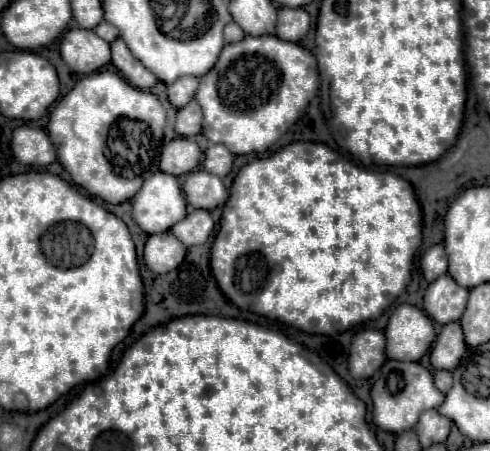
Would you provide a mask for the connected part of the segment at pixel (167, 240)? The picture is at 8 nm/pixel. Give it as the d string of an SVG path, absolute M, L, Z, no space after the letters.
M170 233L150 235L144 247L144 263L154 273L168 273L176 269L186 255L186 247Z

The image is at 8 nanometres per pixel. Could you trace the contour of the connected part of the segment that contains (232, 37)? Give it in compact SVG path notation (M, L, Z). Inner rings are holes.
M230 21L230 23L226 25L226 29L224 29L224 41L226 41L226 43L236 43L236 41L242 39L242 37L244 37L242 27L240 27L238 23Z

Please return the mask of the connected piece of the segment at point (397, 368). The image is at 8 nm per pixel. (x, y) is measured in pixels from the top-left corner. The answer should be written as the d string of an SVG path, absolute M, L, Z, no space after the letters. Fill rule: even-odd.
M386 361L380 371L374 375L372 383L372 419L374 425L388 433L402 433L416 425L418 415L426 409L436 409L442 405L444 393L434 387L432 373L422 367L420 363L406 363L406 361Z

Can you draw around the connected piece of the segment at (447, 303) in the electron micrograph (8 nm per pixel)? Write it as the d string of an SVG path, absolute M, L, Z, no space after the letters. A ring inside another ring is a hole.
M450 275L438 277L424 295L426 313L440 325L460 321L468 301L468 289L460 287Z

